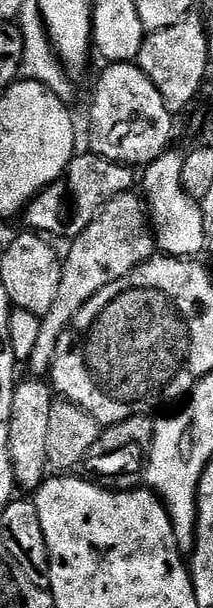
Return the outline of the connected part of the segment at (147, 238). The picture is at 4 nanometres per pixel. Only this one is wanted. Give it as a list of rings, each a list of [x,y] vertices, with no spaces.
[[[133,191],[111,199],[97,213],[94,221],[81,234],[72,238],[70,245],[73,246],[70,247],[69,254],[64,254],[63,257],[62,278],[59,281],[59,293],[55,298],[55,303],[52,304],[49,312],[40,318],[39,328],[31,341],[33,350],[29,353],[29,373],[34,378],[41,379],[48,374],[55,355],[55,347],[59,343],[59,335],[63,335],[63,331],[73,322],[73,316],[77,314],[79,307],[83,307],[83,303],[87,303],[87,299],[91,299],[91,295],[95,295],[100,289],[111,284],[112,281],[117,281],[123,275],[130,273],[135,267],[139,267],[144,261],[149,261],[155,256],[153,231],[150,228],[146,202]]]

